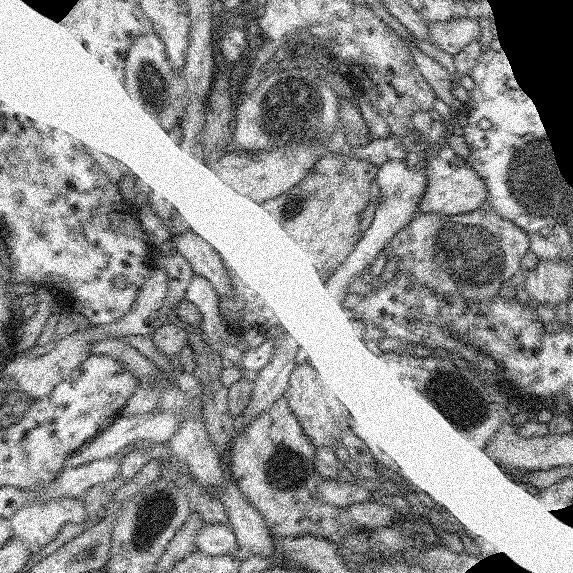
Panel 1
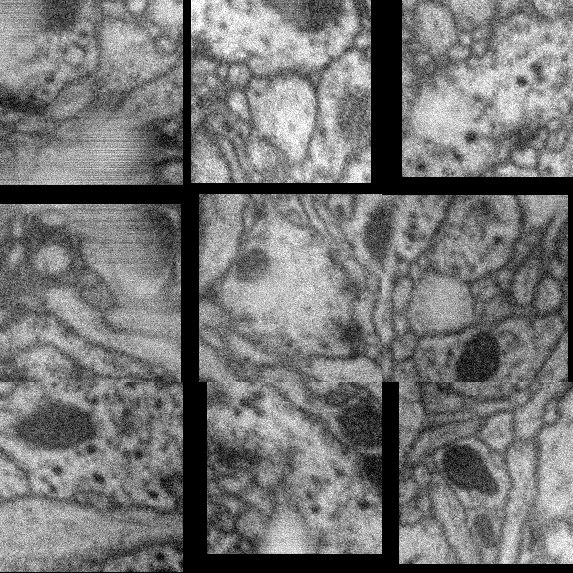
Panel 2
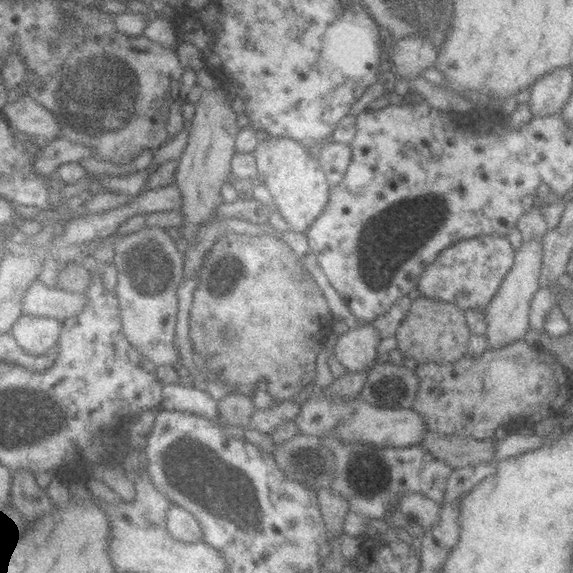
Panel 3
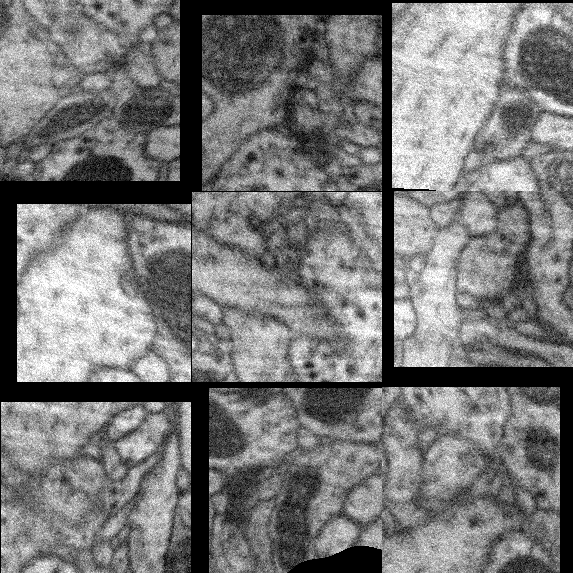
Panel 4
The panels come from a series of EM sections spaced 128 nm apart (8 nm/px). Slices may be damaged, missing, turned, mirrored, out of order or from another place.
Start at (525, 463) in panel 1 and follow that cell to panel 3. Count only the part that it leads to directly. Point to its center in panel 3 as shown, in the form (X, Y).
(507, 317)

